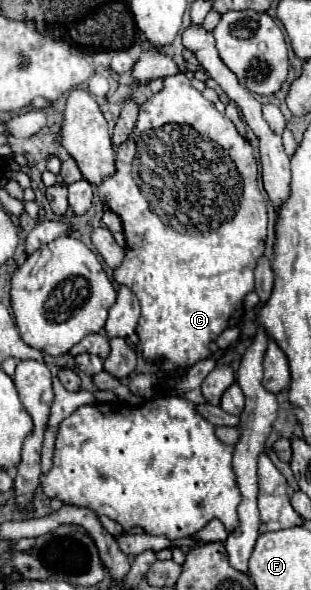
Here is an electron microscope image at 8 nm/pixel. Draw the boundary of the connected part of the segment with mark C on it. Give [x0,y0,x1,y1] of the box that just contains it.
[97,72,267,372]

